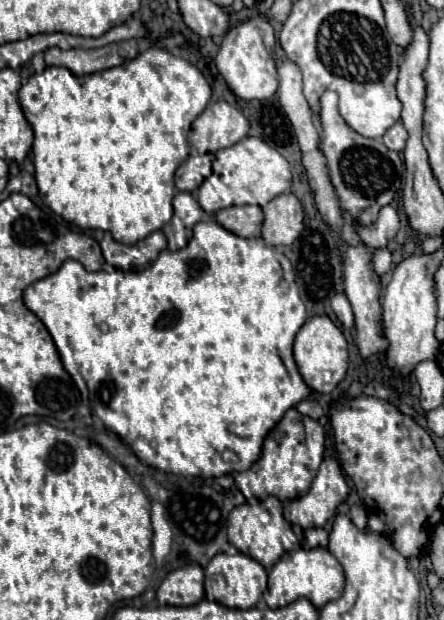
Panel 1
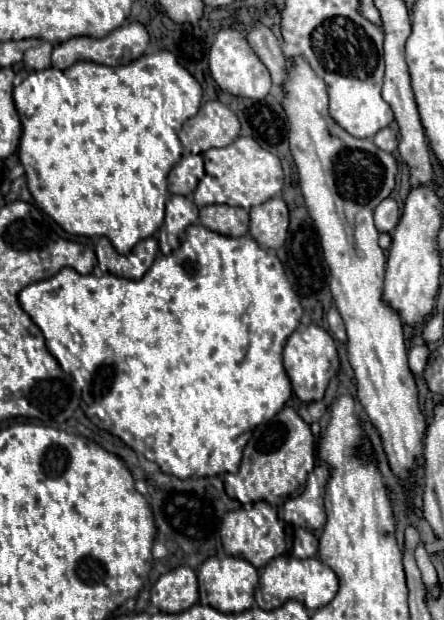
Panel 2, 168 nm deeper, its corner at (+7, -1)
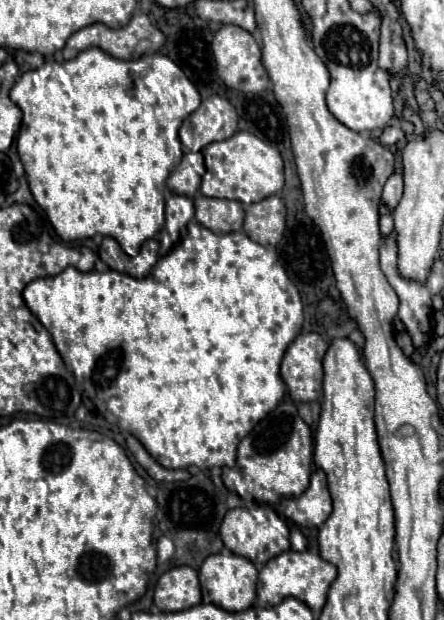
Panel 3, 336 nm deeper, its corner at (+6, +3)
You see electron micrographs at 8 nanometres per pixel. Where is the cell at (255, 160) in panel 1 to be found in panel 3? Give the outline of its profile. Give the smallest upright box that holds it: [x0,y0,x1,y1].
[200,132,284,204]

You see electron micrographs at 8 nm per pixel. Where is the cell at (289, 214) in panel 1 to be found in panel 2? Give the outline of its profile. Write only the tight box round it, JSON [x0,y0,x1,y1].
[249,198,289,250]

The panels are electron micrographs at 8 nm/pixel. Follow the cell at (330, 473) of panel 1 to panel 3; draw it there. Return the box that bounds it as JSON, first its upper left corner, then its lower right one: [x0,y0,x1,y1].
[280,470,332,528]

